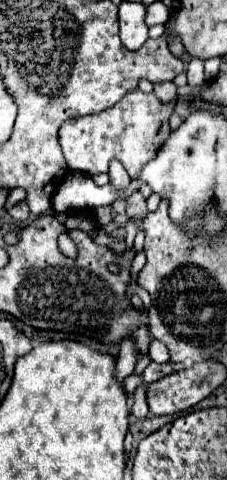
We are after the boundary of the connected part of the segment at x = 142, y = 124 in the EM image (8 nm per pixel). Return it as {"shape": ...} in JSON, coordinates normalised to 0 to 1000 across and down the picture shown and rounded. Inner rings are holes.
{"shape":[[[612,185],[568,190],[515,219],[463,227],[436,240],[330,244],[269,260],[260,298],[295,335],[295,348],[322,356],[357,356],[383,365],[471,360],[480,335],[524,331],[577,369],[604,369],[621,348],[656,340],[700,306],[744,285],[744,244],[762,235],[780,206],[718,215],[683,202],[683,194],[630,194]]]}

